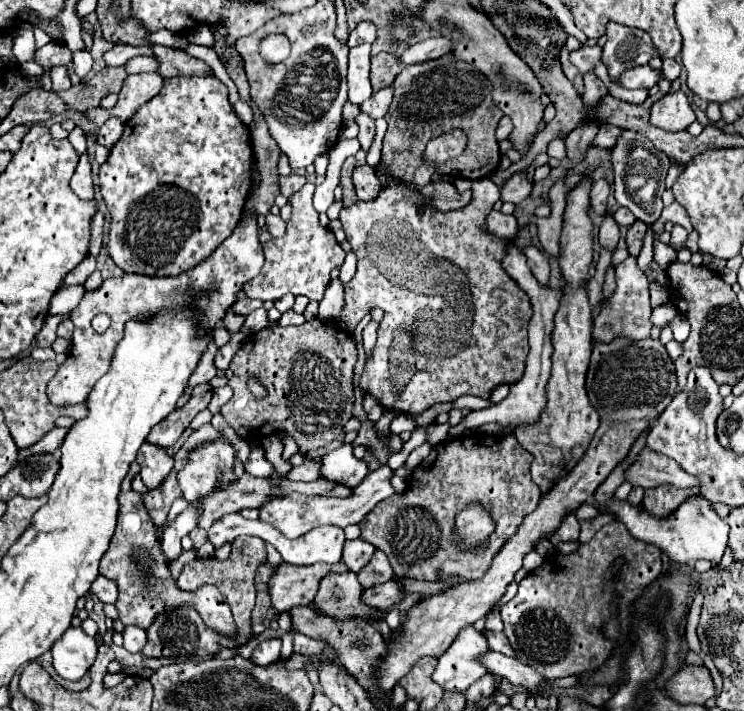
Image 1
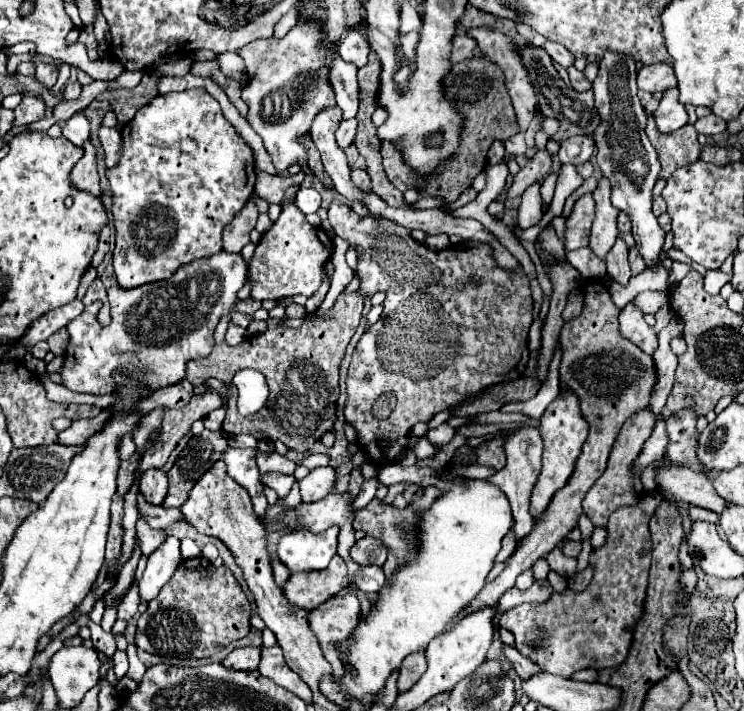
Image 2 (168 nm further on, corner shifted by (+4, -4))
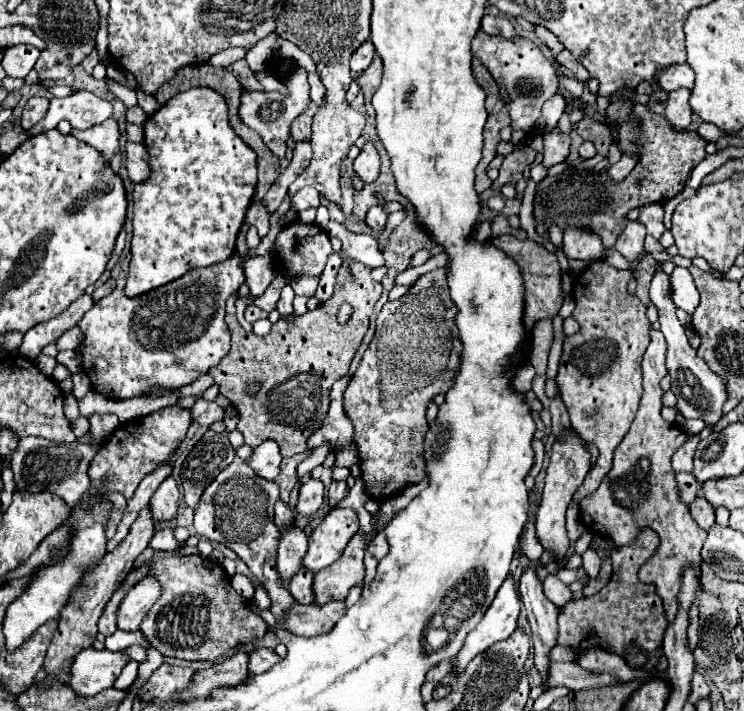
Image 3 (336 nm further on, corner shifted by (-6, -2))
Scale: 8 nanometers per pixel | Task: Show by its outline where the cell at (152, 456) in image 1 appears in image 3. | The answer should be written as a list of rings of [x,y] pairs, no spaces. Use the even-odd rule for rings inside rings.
[[[168,476],[160,488],[154,492],[150,504],[152,504],[152,516],[156,522],[160,520],[174,520],[178,516],[178,488],[172,476]]]

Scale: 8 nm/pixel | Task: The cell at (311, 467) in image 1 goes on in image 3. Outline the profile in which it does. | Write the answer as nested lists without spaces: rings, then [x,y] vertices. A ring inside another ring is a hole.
[[[266,440],[254,448],[252,456],[246,460],[246,464],[262,478],[274,480],[280,474],[280,448],[273,440]]]

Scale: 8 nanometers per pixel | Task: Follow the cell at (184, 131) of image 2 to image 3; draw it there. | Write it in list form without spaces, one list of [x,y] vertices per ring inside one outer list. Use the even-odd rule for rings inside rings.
[[[192,88],[192,90],[186,90],[186,92],[180,92],[176,94],[174,98],[170,98],[154,116],[148,118],[148,122],[144,124],[144,144],[148,148],[148,154],[150,154],[150,168],[152,168],[152,176],[150,180],[146,180],[144,184],[136,184],[134,186],[134,236],[132,236],[132,260],[130,260],[130,274],[128,274],[128,282],[126,282],[126,296],[128,298],[134,298],[134,296],[140,296],[148,290],[154,290],[154,288],[160,288],[180,276],[184,276],[188,270],[192,268],[200,268],[200,266],[212,266],[212,264],[220,264],[224,260],[228,260],[236,250],[234,250],[234,244],[236,244],[236,238],[238,238],[238,232],[242,228],[242,222],[244,222],[244,216],[246,216],[246,210],[252,202],[252,194],[254,194],[254,186],[256,186],[256,154],[250,146],[246,146],[242,142],[240,136],[236,136],[236,132],[230,128],[228,124],[228,108],[226,108],[226,102],[220,94],[216,94],[214,90],[210,88]]]

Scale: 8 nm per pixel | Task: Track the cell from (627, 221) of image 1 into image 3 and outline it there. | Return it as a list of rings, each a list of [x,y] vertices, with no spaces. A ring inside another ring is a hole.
[[[646,204],[640,208],[640,222],[646,226],[648,234],[654,236],[656,240],[660,240],[665,231],[663,224],[664,210],[660,204]]]

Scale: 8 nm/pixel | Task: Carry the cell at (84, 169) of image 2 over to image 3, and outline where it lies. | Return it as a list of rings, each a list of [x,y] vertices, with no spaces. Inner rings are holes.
[[[108,118],[102,124],[96,124],[88,130],[80,130],[80,132],[72,132],[78,140],[94,146],[96,150],[100,150],[106,158],[106,162],[118,172],[122,166],[122,156],[120,156],[120,126],[116,122],[116,118]]]

